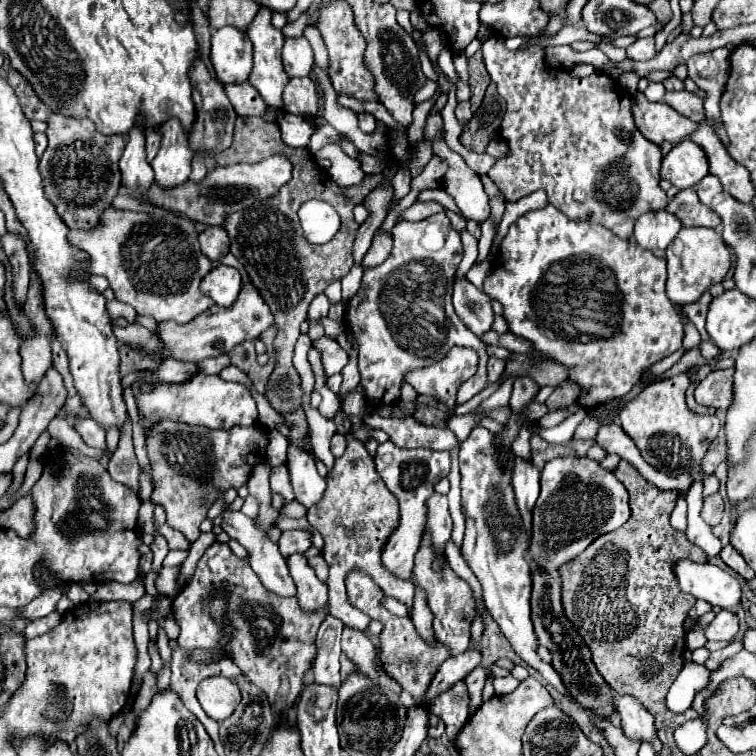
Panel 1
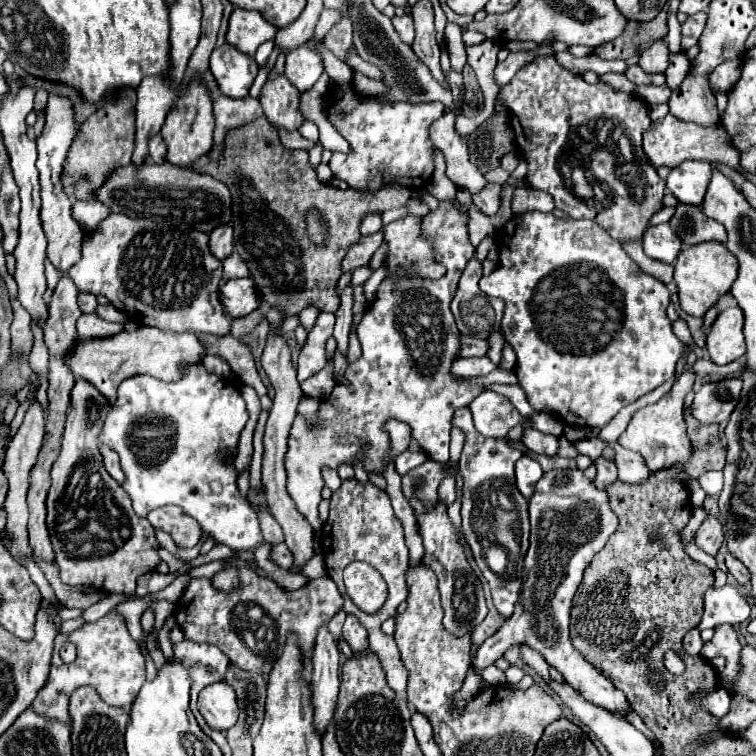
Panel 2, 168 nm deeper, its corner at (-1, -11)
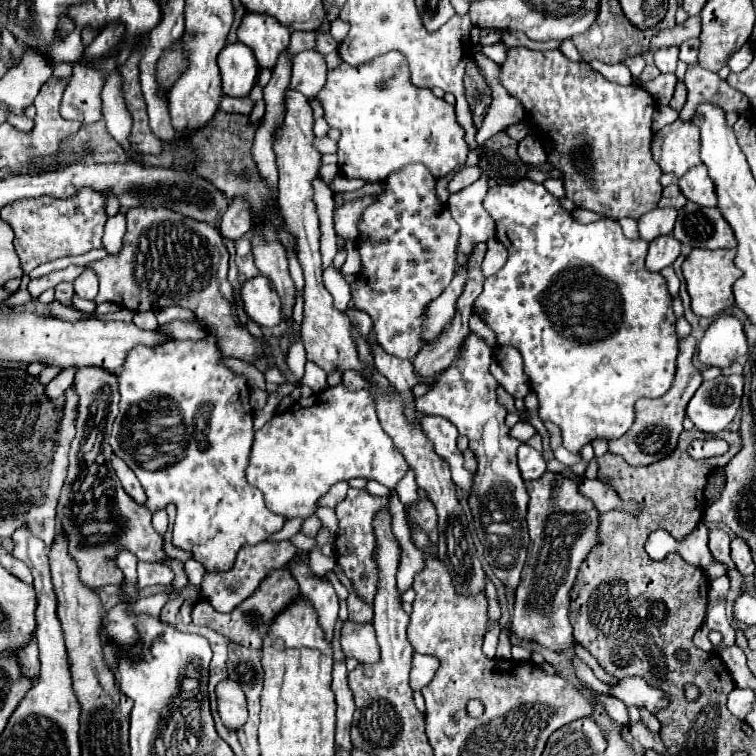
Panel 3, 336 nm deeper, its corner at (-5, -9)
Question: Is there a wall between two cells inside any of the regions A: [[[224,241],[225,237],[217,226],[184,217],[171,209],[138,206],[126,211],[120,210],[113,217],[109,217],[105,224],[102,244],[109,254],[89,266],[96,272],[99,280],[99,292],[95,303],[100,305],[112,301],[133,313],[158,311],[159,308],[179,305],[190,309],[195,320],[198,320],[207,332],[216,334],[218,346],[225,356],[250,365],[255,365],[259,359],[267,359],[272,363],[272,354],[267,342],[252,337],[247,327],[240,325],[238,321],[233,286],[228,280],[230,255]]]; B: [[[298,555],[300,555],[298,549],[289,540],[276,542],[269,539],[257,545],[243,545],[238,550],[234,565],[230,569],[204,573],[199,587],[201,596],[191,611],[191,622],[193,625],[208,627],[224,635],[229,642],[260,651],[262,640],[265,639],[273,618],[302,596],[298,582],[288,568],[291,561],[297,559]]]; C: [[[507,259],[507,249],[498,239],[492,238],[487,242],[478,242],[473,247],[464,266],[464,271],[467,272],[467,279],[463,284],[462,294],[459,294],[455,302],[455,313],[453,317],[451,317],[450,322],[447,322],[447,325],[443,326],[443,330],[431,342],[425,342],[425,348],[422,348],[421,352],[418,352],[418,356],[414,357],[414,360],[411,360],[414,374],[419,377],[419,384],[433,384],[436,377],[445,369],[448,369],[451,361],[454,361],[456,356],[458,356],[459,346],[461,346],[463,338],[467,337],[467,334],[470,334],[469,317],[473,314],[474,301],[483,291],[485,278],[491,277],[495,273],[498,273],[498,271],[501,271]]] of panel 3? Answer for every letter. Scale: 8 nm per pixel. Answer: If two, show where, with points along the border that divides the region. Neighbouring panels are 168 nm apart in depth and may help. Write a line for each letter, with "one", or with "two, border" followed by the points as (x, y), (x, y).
A: two, border (125, 211), (126, 230), (122, 238), (122, 247), (116, 254), (108, 254)
B: two, border (287, 567), (273, 571), (253, 593), (229, 612), (216, 610), (200, 597)
C: two, border (487, 242), (480, 266), (481, 273), (485, 277)

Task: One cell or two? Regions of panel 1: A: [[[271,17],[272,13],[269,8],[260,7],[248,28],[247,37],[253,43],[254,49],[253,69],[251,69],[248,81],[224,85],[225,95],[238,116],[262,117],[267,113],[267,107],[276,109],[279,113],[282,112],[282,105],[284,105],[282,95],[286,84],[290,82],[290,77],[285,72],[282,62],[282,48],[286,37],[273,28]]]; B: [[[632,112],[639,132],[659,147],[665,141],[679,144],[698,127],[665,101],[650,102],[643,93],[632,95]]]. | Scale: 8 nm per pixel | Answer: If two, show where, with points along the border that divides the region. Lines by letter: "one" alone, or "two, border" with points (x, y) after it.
A: two, border (248, 80), (258, 93), (268, 106)
B: one

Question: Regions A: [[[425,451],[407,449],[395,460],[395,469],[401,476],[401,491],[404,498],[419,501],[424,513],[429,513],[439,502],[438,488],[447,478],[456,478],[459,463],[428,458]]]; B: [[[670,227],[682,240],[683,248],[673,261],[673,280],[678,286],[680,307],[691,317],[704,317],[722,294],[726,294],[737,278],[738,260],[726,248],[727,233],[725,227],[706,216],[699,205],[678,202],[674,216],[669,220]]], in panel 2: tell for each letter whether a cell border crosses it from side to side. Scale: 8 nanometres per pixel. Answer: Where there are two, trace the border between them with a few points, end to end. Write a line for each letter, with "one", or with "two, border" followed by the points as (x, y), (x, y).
A: two, border (428, 459), (414, 467), (400, 475)
B: two, border (724, 243), (718, 240), (706, 240), (683, 248)

